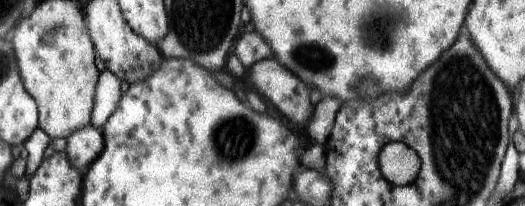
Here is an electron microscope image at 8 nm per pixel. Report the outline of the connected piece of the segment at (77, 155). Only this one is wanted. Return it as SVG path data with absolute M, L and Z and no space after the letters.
M92 124L72 132L68 136L66 154L80 172L80 176L88 173L94 160L102 153L104 140L101 131Z

